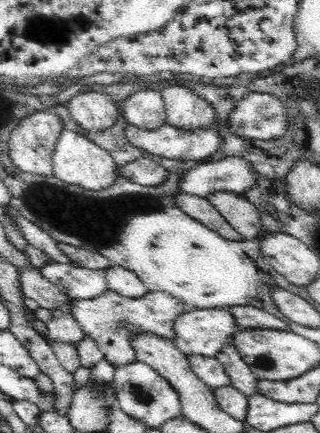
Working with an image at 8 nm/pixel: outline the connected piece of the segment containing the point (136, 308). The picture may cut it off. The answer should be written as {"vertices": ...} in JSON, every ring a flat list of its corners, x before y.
{"vertices":[[107,290,93,300,71,301,71,312,80,324,84,336,92,338,104,358,115,367,136,362,135,352,129,345,131,334,137,334,140,329,173,340,176,335,174,322,180,314,185,313,184,304,163,291,148,292,143,295,143,298,134,299]]}

